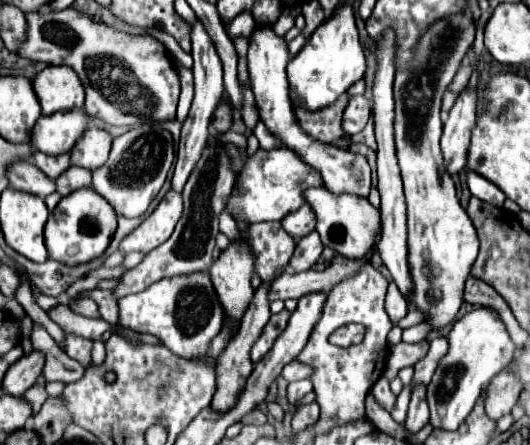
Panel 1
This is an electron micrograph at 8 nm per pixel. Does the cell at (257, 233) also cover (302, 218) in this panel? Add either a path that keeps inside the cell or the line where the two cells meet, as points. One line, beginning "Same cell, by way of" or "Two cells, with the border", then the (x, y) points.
Two cells, with the border (248, 226), (260, 222), (280, 221), (283, 231), (286, 231), (287, 235), (290, 235), (295, 241), (297, 241)

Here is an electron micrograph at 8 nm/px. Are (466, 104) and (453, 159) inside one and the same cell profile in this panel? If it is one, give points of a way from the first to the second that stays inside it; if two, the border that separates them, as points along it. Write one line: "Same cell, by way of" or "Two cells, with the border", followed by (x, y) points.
Same cell, by way of (459, 133)

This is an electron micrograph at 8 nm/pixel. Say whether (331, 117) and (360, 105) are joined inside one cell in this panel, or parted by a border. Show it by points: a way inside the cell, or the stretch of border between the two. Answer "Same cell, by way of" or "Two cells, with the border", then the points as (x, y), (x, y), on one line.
Two cells, with the border (348, 136), (347, 132), (344, 130), (344, 127), (342, 126), (342, 120), (343, 113), (345, 112), (346, 106), (348, 105), (349, 99)

